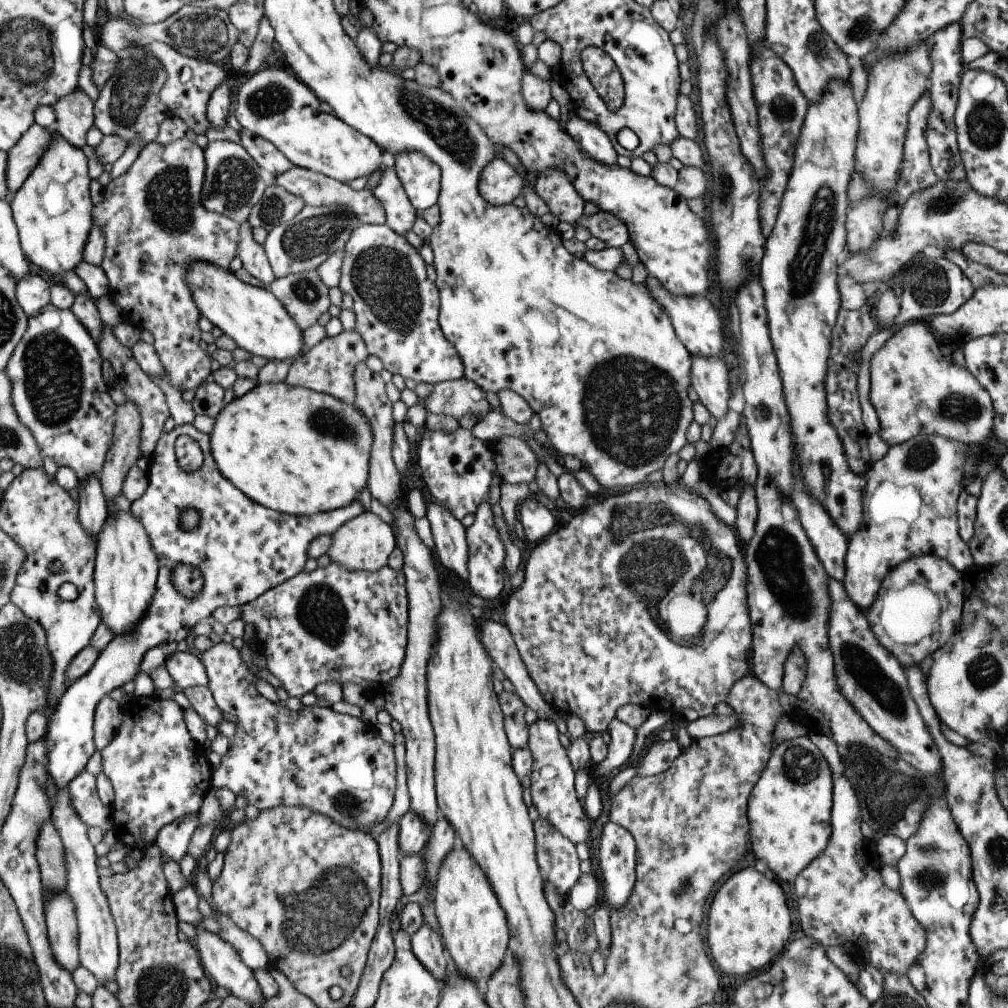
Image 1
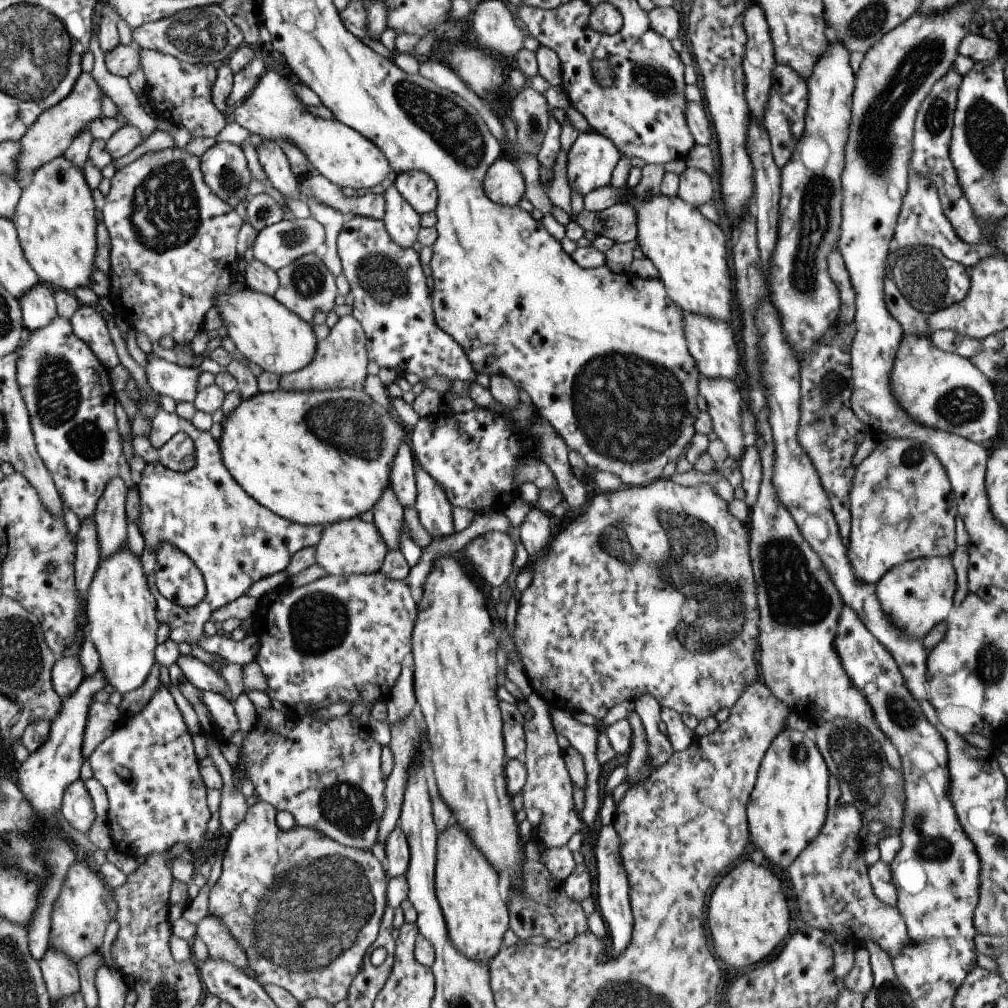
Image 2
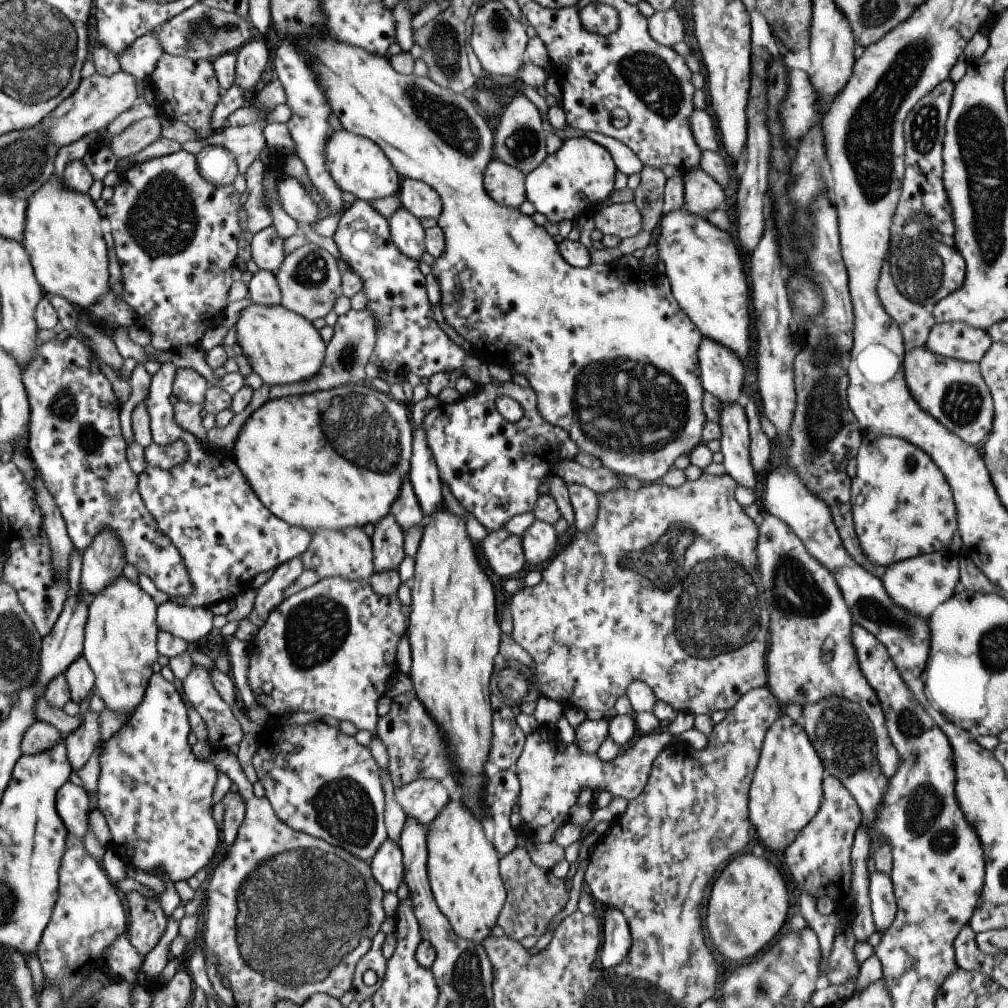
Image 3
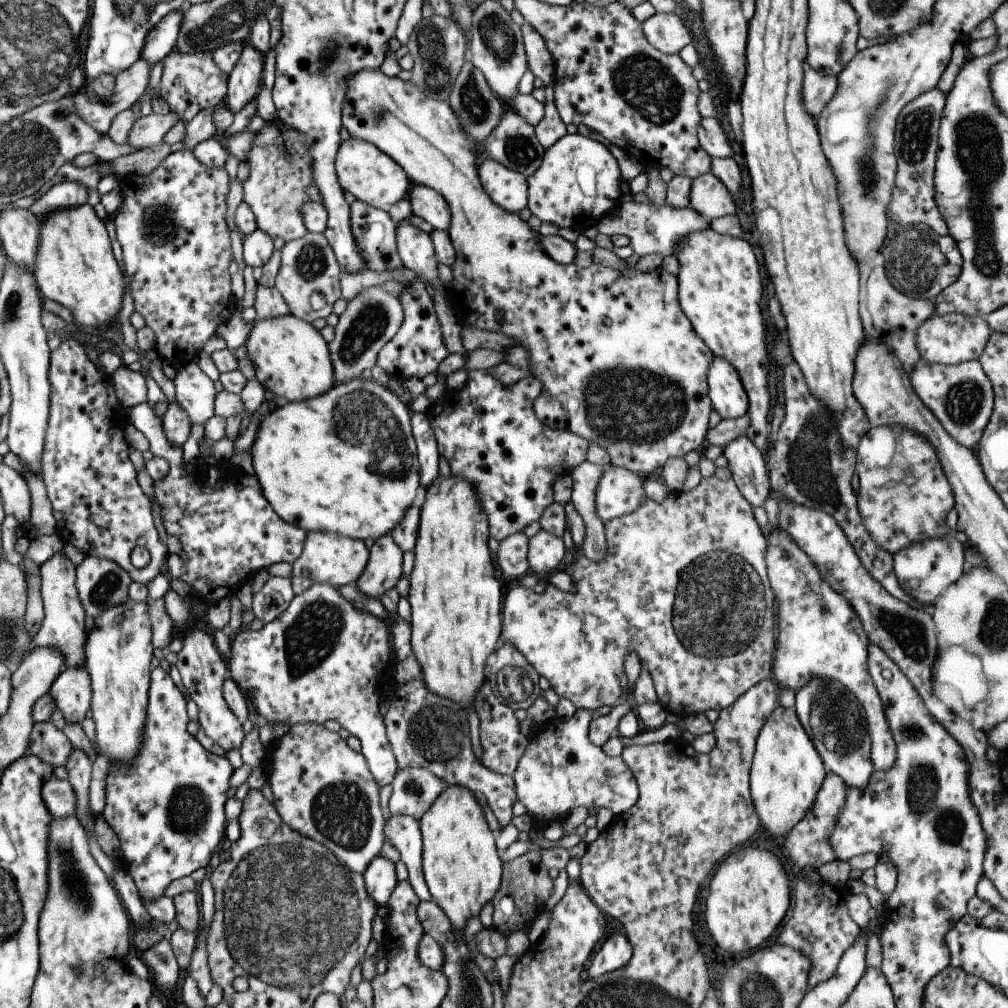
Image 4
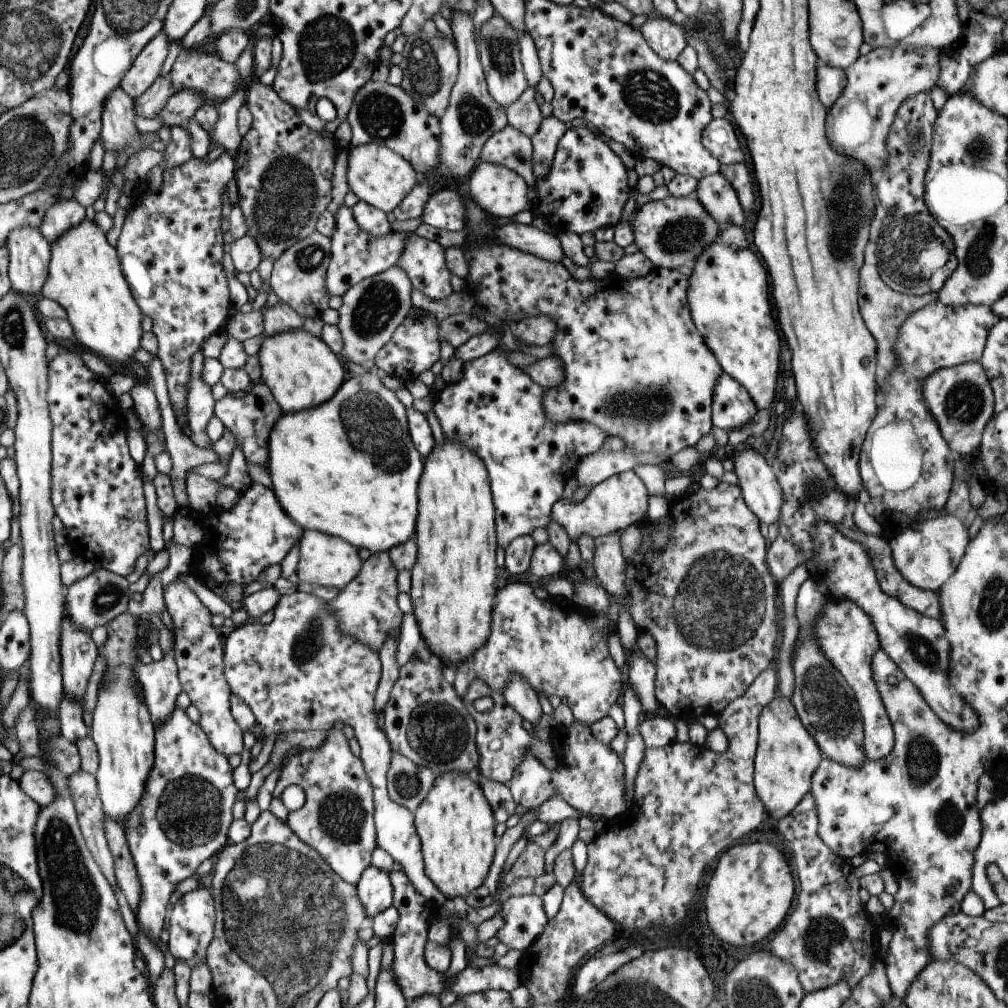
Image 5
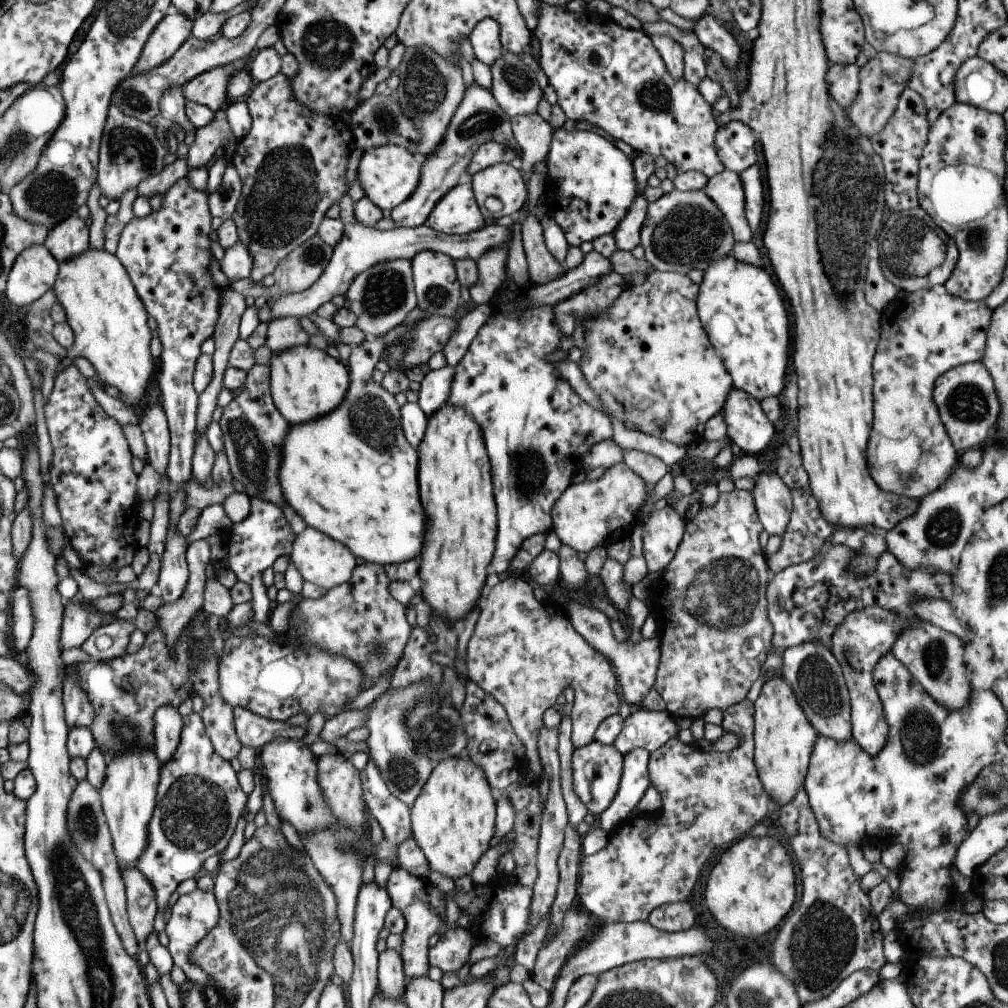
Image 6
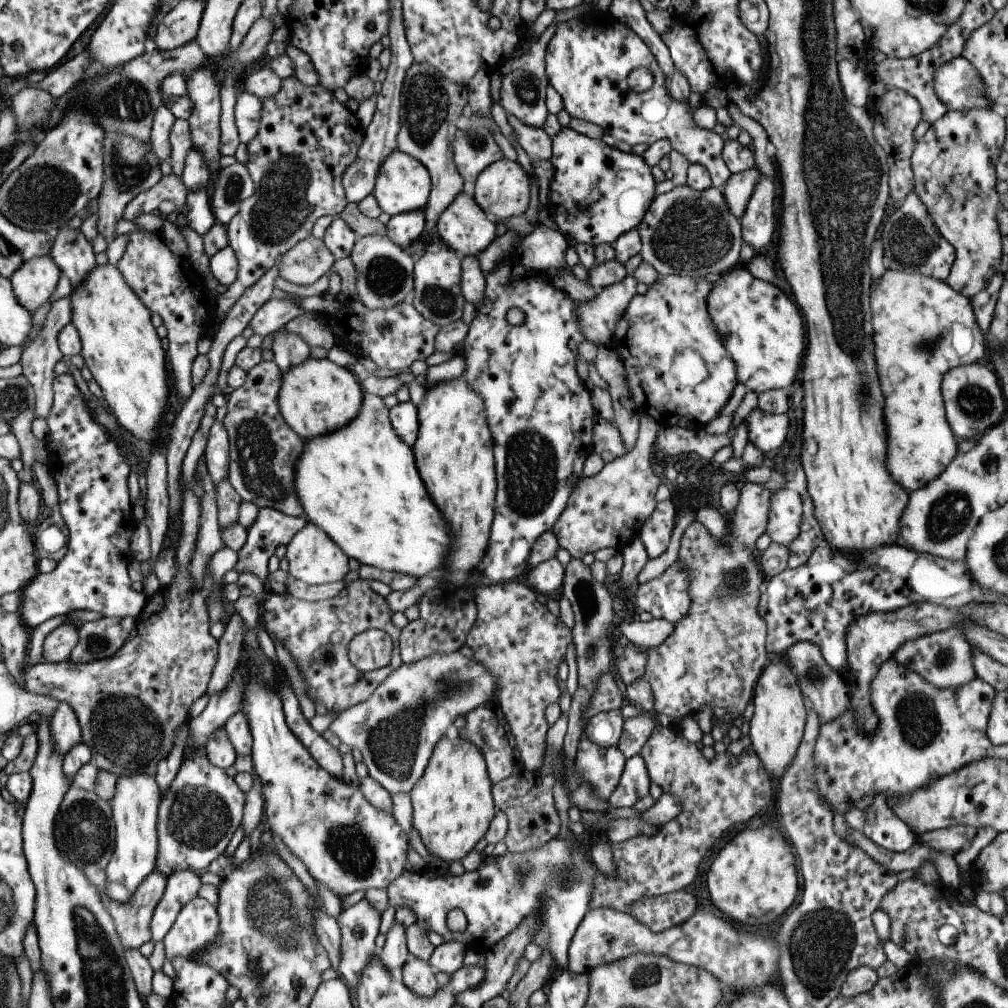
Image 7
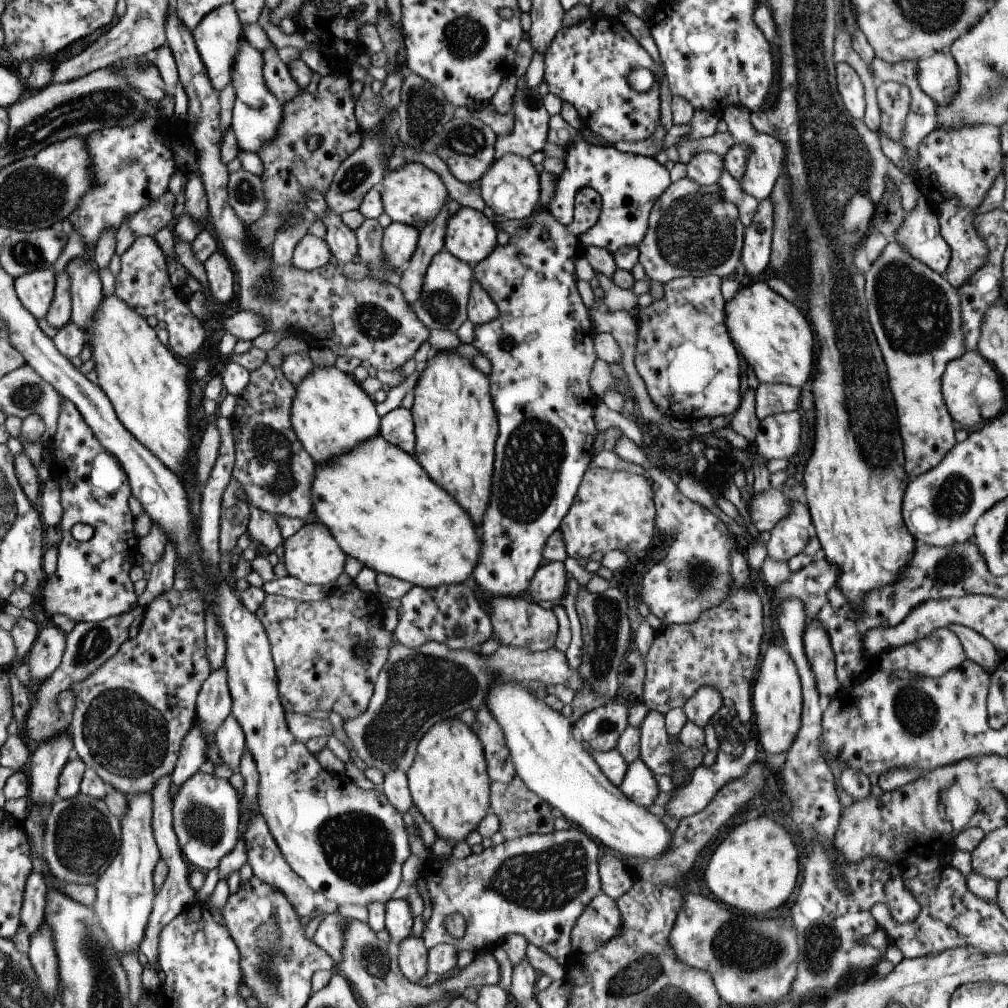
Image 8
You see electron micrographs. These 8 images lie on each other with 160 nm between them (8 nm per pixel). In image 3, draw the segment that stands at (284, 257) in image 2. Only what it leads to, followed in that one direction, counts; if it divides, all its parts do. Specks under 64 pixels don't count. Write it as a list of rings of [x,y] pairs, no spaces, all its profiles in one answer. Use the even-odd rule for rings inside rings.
[[[273,226],[259,230],[251,238],[251,259],[261,270],[275,273],[286,255],[282,250],[282,240]]]

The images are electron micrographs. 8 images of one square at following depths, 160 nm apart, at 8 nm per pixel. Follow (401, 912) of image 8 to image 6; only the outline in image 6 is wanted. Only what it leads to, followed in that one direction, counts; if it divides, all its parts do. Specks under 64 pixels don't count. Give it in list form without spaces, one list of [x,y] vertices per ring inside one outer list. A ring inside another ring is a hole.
[[[385,949],[378,954],[376,985],[381,996],[397,1001],[406,986],[404,980],[399,953],[392,949]]]

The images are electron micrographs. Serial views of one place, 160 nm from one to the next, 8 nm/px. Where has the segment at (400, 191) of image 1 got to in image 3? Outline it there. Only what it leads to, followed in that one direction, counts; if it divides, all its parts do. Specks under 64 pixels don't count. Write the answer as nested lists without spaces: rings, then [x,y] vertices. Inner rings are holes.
[[[402,207],[397,208],[386,220],[392,244],[395,244],[404,256],[419,262],[421,254],[425,252],[424,230],[420,220]]]

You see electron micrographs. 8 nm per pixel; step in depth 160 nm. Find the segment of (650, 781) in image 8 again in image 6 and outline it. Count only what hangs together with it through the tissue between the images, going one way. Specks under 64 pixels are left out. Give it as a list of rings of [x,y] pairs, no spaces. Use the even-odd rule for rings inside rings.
[[[636,748],[622,755],[622,773],[618,789],[609,806],[599,814],[599,828],[609,833],[611,828],[628,818],[643,792],[650,786],[648,781],[648,752]]]

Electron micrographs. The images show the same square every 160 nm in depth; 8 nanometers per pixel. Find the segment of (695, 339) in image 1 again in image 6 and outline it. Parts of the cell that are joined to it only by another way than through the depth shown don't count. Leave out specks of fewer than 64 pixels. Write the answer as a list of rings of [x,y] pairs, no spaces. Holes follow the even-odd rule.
[[[731,389],[720,412],[723,412],[723,420],[727,425],[726,436],[739,450],[755,456],[767,447],[775,428],[755,398],[743,390]]]

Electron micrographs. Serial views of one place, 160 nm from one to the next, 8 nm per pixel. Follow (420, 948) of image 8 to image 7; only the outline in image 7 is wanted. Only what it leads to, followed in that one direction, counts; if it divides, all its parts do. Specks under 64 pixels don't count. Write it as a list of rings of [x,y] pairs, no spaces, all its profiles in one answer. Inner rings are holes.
[[[417,958],[413,962],[405,962],[397,975],[402,984],[416,996],[431,997],[438,990],[434,970],[427,962]]]

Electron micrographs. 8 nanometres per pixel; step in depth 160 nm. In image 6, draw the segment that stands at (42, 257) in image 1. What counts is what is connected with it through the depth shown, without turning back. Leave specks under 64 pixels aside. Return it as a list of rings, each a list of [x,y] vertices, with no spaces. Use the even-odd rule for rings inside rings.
[[[85,250],[79,256],[67,258],[58,263],[57,278],[53,284],[53,294],[61,304],[66,317],[66,324],[72,331],[74,342],[67,350],[72,357],[81,357],[87,360],[101,380],[101,384],[114,387],[118,391],[117,400],[133,408],[144,396],[149,377],[153,368],[149,345],[151,330],[147,326],[147,312],[141,300],[137,297],[127,272],[122,268],[114,254],[103,250]]]

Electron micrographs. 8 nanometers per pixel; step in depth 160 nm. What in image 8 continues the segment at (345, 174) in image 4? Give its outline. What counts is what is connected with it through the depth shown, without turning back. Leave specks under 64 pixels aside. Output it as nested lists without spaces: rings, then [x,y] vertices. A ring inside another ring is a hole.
[[[407,162],[401,168],[386,172],[378,189],[383,213],[393,222],[415,228],[419,228],[427,221],[431,222],[437,216],[437,212],[450,200],[447,185],[441,181],[441,178],[429,168],[423,167],[423,164],[415,164],[415,162]]]

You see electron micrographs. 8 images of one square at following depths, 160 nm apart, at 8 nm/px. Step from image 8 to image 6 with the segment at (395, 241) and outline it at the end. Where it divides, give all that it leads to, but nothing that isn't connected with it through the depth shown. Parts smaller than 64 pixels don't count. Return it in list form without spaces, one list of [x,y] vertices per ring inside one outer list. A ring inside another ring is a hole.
[[[471,82],[465,86],[463,98],[459,106],[455,108],[449,126],[437,144],[437,148],[427,156],[421,159],[421,170],[419,170],[419,184],[411,192],[411,196],[401,204],[397,204],[391,210],[390,220],[394,227],[415,228],[424,225],[425,220],[430,216],[431,210],[435,204],[451,189],[464,179],[467,164],[473,156],[473,152],[487,142],[495,142],[507,148],[515,150],[515,156],[521,158],[521,148],[513,139],[510,130],[510,118],[507,117],[501,108],[495,103],[489,90],[482,88],[477,82]]]

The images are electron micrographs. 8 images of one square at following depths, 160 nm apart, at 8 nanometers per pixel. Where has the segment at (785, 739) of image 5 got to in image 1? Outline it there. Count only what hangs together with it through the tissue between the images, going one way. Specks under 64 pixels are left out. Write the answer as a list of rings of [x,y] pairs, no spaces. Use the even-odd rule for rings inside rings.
[[[805,737],[774,744],[771,754],[753,785],[747,802],[749,844],[756,860],[765,860],[769,875],[783,882],[793,882],[795,877],[827,846],[831,836],[830,808],[832,805],[832,772],[817,747]]]

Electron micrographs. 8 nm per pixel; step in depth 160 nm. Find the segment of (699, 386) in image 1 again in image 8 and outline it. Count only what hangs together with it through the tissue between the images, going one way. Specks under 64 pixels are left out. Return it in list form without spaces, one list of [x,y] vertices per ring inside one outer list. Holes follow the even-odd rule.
[[[799,502],[789,506],[787,518],[769,531],[769,540],[765,542],[766,556],[777,562],[787,562],[806,546],[807,540],[814,536],[814,528],[807,508]]]

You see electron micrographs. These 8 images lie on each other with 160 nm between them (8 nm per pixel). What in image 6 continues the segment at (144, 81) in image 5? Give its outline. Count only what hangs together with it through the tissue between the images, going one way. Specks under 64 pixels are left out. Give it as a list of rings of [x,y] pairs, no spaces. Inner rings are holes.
[[[170,9],[147,38],[132,74],[145,74],[168,60],[191,37],[193,20]]]

